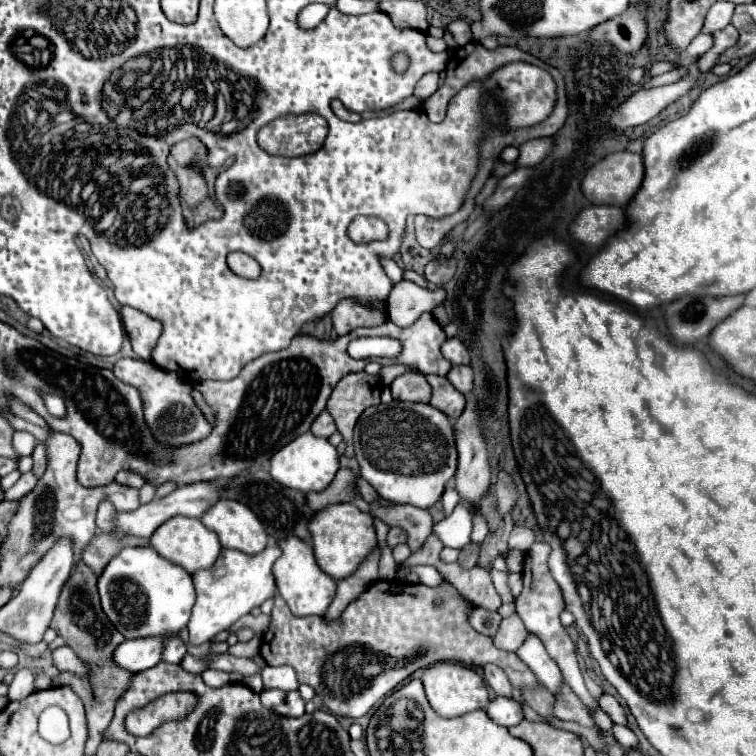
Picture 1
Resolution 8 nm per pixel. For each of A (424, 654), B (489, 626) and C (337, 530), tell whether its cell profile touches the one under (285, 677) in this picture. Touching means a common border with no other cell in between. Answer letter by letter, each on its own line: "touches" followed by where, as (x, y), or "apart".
A: touches (289, 666)
B: apart
C: apart

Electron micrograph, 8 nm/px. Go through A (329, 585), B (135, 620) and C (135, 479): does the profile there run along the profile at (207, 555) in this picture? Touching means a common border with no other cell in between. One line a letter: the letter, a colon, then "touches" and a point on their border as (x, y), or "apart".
A: apart
B: touches (169, 560)
C: apart

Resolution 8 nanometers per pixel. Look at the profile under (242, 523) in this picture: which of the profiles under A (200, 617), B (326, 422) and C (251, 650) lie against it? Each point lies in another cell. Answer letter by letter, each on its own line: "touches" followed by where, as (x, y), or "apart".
A: touches (246, 552)
B: apart
C: apart

